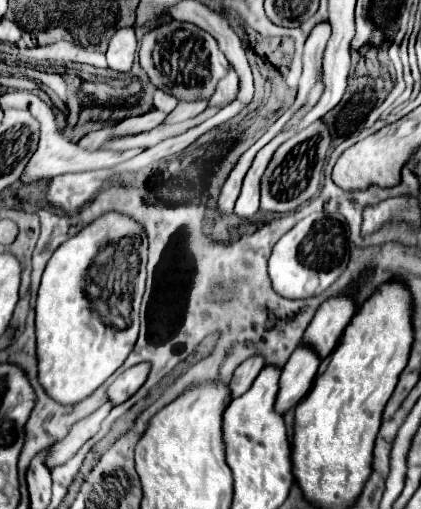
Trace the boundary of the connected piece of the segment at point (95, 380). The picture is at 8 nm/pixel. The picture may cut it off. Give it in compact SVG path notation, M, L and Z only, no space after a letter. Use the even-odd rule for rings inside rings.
M111 210L63 242L47 262L35 306L39 382L59 404L75 404L87 398L125 362L135 346L139 304L145 290L145 272L141 272L145 250L141 240L145 240L143 226L129 214ZM97 254L99 258L95 258ZM93 260L95 266L91 266ZM91 294L107 300L109 308L97 310L101 318L91 308Z

